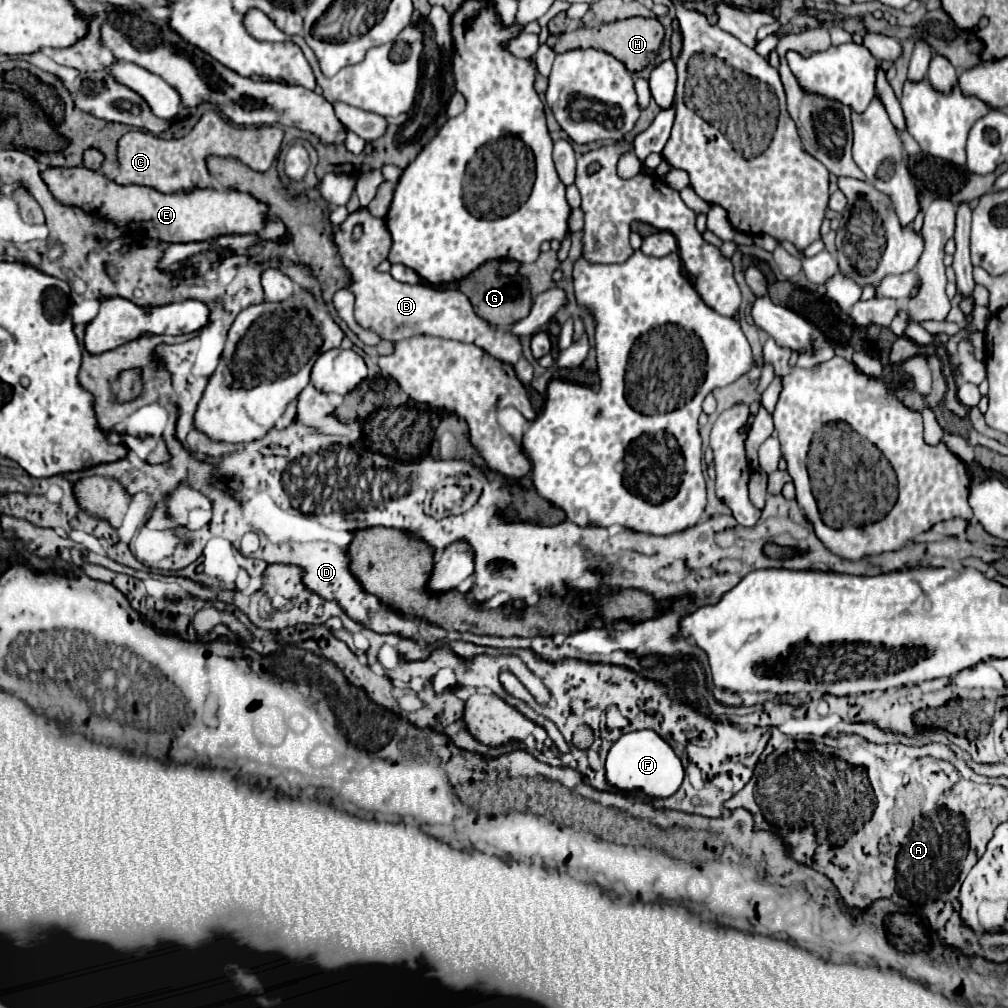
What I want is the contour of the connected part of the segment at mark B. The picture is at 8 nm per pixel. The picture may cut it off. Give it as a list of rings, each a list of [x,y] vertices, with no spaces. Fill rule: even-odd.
[[[360,208],[358,212],[348,216],[348,220],[336,232],[334,242],[338,246],[338,252],[344,260],[346,270],[350,272],[350,278],[352,278],[350,290],[354,292],[358,300],[356,320],[364,328],[378,332],[384,340],[390,340],[390,342],[428,334],[428,336],[476,344],[506,364],[516,364],[518,358],[522,356],[520,338],[512,338],[508,330],[502,330],[492,326],[490,322],[484,322],[484,318],[480,318],[474,312],[468,296],[462,294],[460,290],[438,290],[428,284],[410,286],[410,284],[396,282],[390,274],[380,274],[376,270],[376,264],[384,260],[384,254],[388,254],[392,240],[390,240],[386,222],[382,218],[372,218],[372,214],[366,208]],[[354,226],[362,228],[362,236],[358,240],[352,238]]]

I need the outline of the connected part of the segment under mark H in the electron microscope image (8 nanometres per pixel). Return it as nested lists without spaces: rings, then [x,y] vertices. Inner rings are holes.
[[[626,18],[626,20],[616,20],[610,24],[600,24],[594,28],[582,26],[576,30],[566,30],[562,34],[550,34],[546,44],[554,52],[568,52],[576,48],[598,48],[616,56],[620,62],[626,64],[630,72],[640,72],[658,58],[662,40],[664,40],[664,26],[656,18]]]

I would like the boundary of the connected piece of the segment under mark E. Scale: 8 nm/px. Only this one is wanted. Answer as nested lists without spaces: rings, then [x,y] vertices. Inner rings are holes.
[[[50,168],[42,172],[44,182],[56,200],[70,206],[80,206],[84,210],[96,210],[102,218],[128,224],[132,220],[140,222],[148,236],[162,242],[192,242],[210,240],[220,234],[250,234],[264,230],[264,222],[272,216],[264,202],[256,202],[252,194],[240,194],[240,190],[216,190],[216,188],[196,188],[180,190],[176,194],[160,194],[150,186],[120,186],[106,178],[98,170],[90,168]]]

